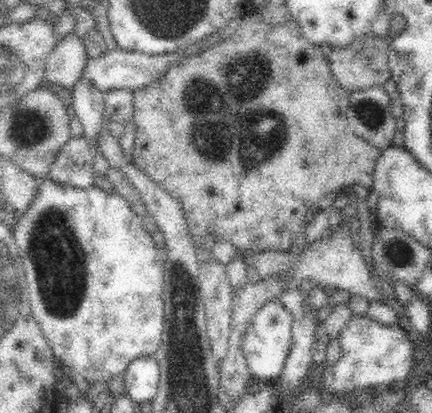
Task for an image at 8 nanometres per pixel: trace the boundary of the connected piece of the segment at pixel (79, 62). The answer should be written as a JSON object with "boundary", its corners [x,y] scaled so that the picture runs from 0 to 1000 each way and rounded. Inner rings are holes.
{"boundary":[[[155,82],[132,97],[127,121],[113,136],[113,155],[104,169],[104,194],[146,213],[169,213],[192,184],[197,160],[206,155],[201,107],[192,87]]]}

